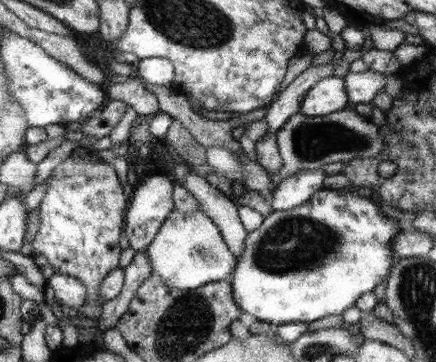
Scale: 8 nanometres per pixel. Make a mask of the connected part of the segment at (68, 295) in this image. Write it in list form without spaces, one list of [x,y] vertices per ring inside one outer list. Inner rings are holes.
[[[54,273],[46,280],[46,286],[54,290],[56,302],[64,307],[68,314],[78,312],[87,302],[87,285],[78,277]]]

